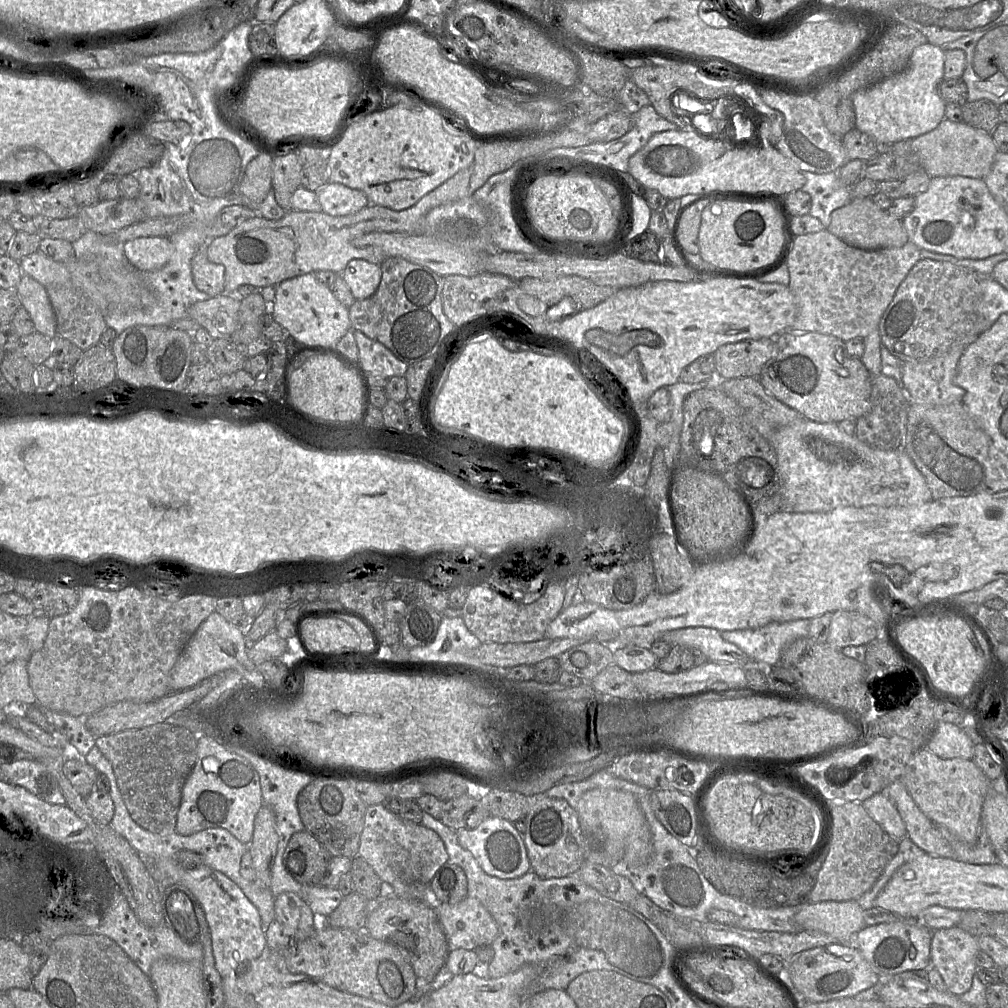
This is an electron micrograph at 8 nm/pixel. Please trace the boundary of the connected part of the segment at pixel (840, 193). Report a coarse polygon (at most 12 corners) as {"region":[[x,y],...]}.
{"region":[[838,171],[802,173],[808,214],[826,229],[832,212],[855,198]]}

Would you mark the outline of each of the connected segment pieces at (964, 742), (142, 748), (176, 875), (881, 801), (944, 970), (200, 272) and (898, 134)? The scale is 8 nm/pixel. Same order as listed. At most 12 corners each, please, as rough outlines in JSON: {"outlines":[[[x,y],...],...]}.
{"outlines":[[[937,722],[925,746],[942,759],[972,759],[963,729]],[[162,722],[95,737],[132,819],[174,833],[198,736]],[[138,854],[155,883],[197,898],[222,979],[266,953],[241,888],[209,866]],[[885,793],[862,802],[891,837],[906,837],[905,824]],[[959,926],[933,931],[931,965],[951,994],[971,988],[977,938]],[[204,241],[191,261],[196,288],[224,293],[225,268],[209,261]],[[943,48],[855,92],[856,128],[880,146],[945,118]]]}

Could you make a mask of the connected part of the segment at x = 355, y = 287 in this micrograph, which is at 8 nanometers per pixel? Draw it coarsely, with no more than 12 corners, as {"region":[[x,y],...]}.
{"region":[[352,259],[341,273],[356,300],[371,297],[380,264]]}

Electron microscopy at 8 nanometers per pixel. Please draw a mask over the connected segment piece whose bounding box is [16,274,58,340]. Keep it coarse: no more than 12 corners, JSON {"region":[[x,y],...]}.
{"region":[[23,274],[16,291],[36,332],[54,340],[46,288]]}

